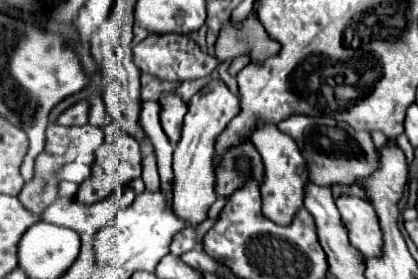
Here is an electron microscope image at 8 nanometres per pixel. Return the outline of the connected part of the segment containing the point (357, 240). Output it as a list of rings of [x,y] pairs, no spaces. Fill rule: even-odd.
[[[350,194],[338,196],[336,206],[344,220],[344,226],[348,228],[352,246],[364,256],[378,256],[382,248],[382,232],[374,208],[366,200]]]

